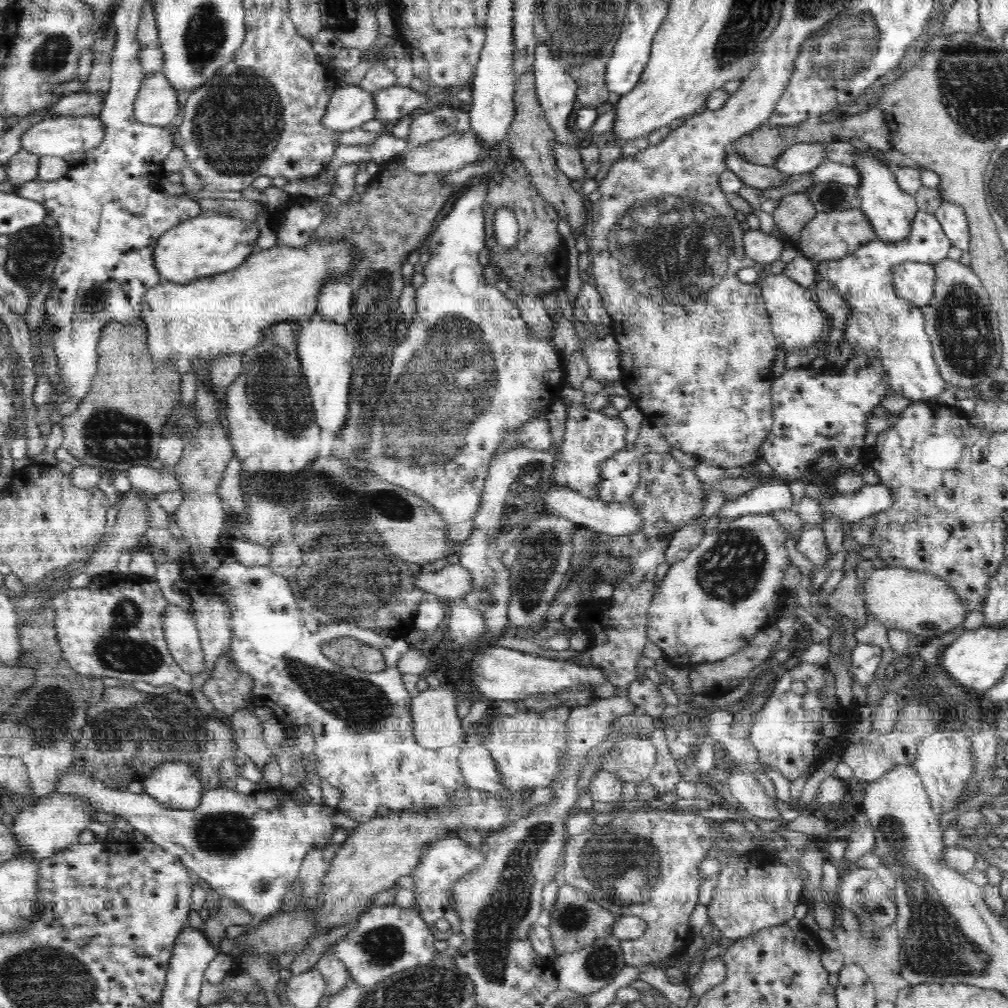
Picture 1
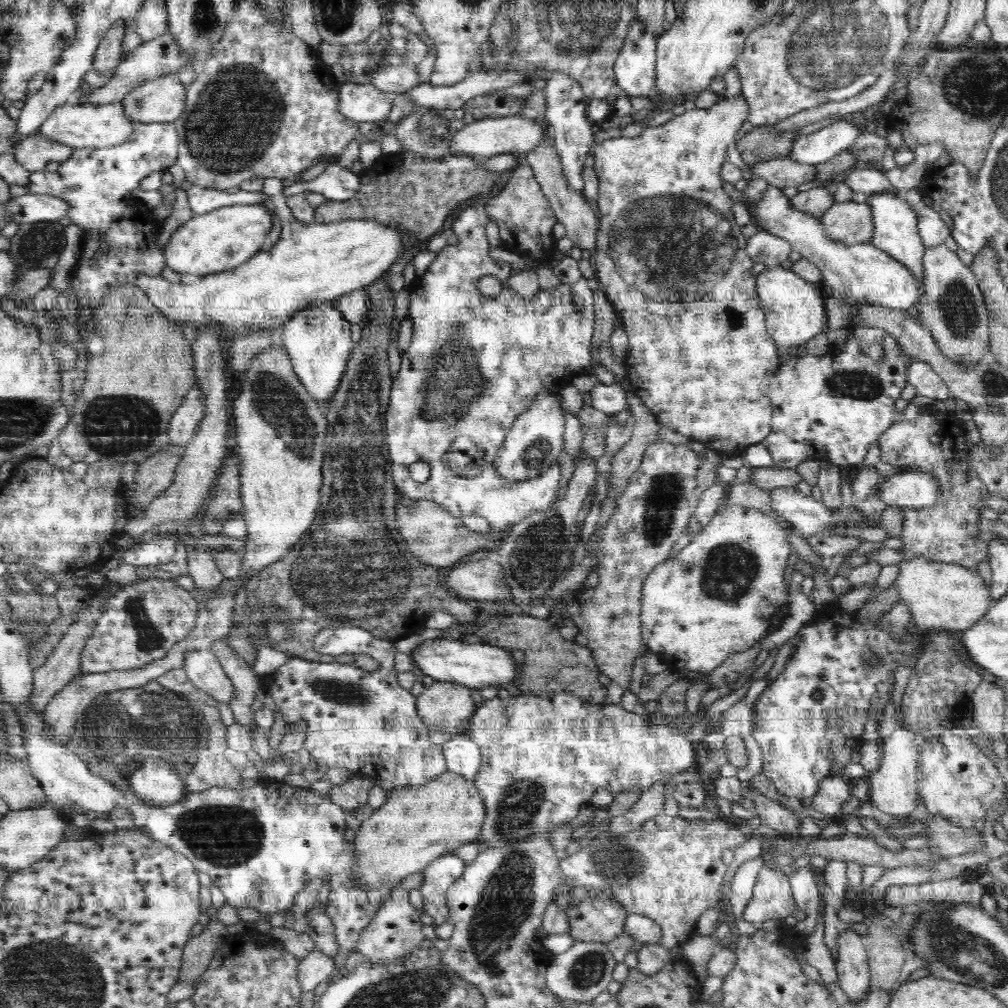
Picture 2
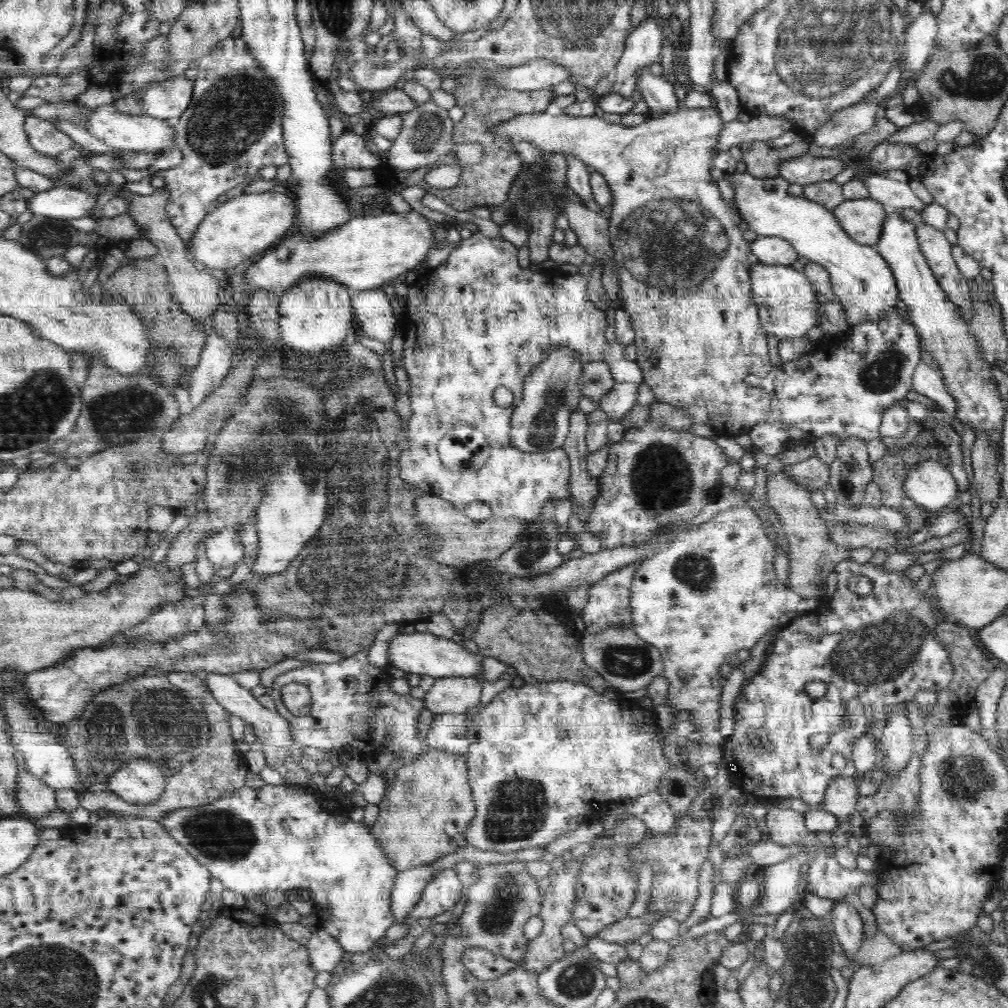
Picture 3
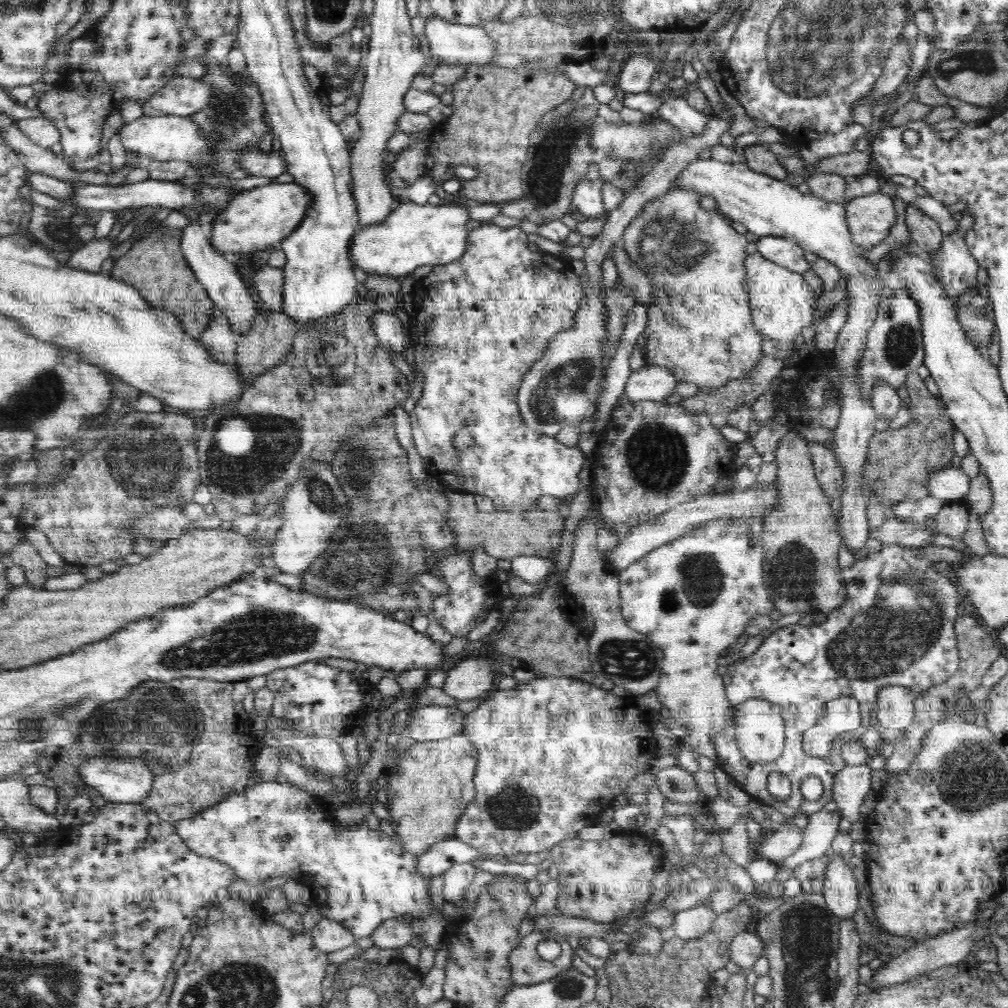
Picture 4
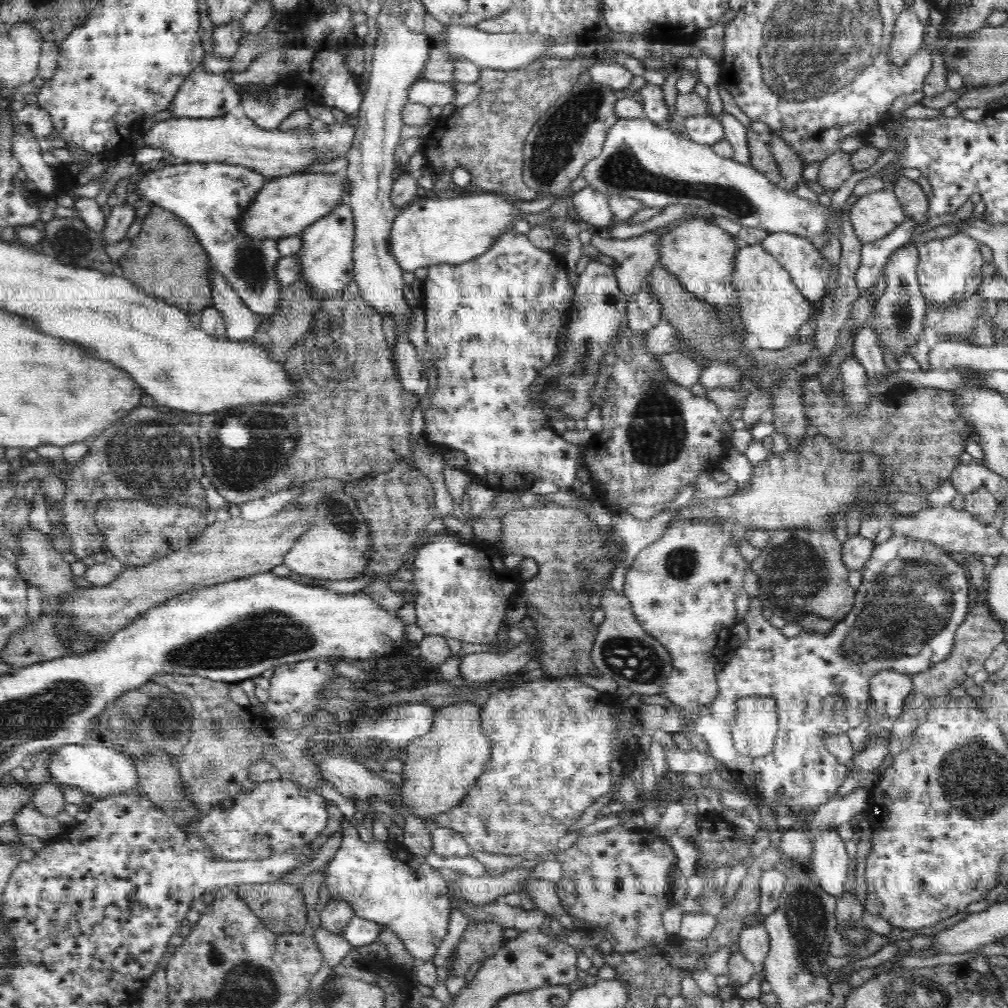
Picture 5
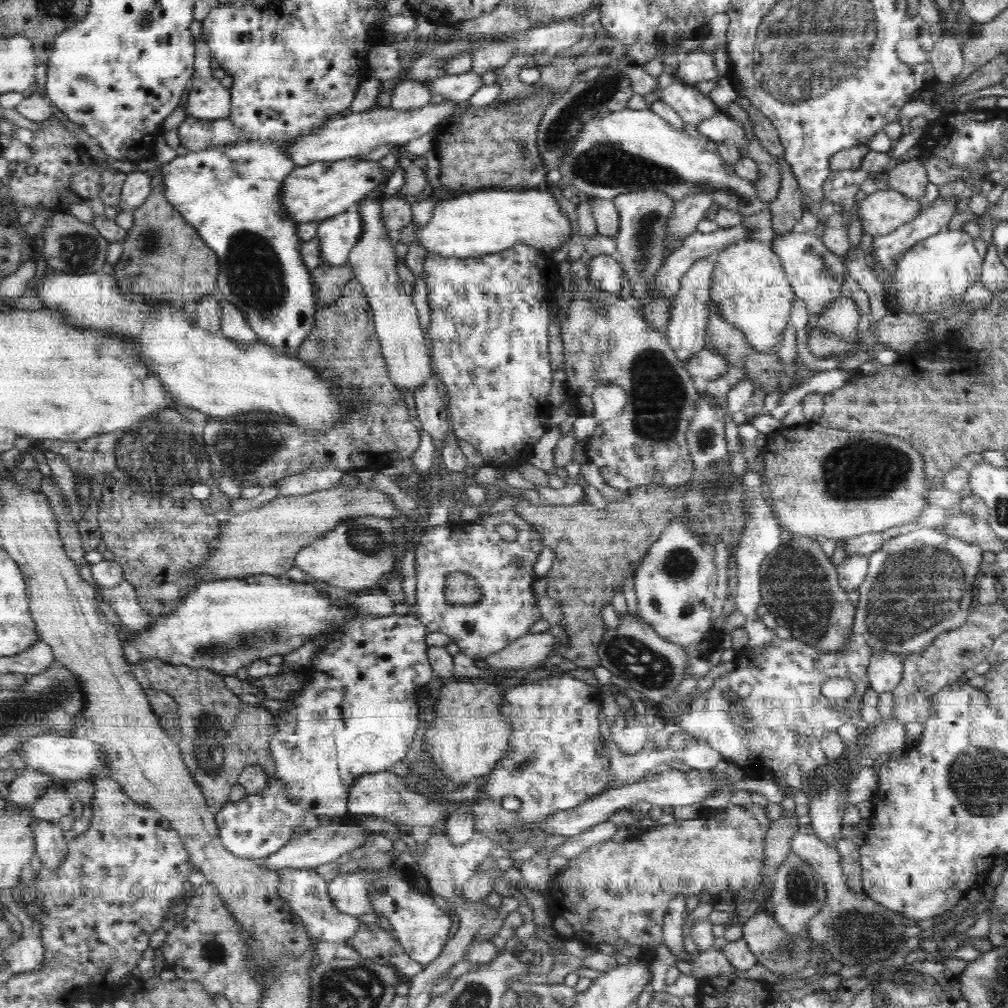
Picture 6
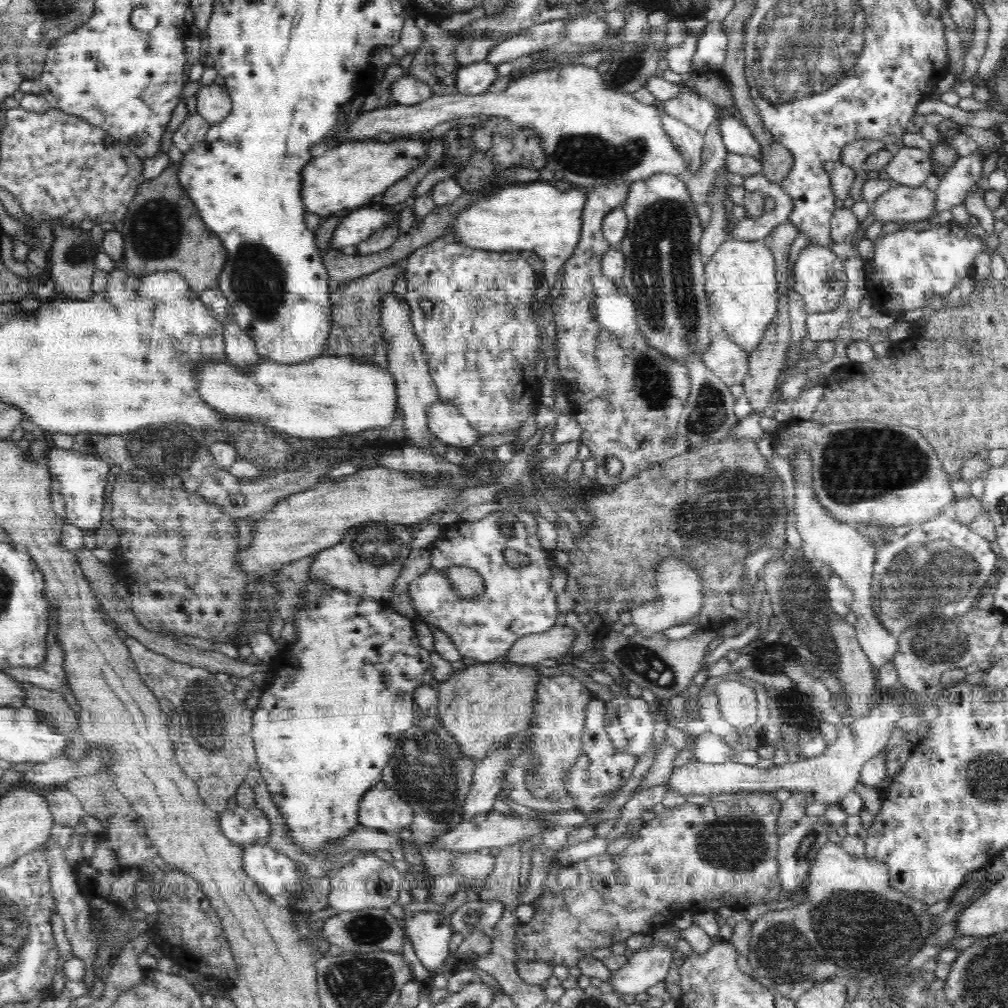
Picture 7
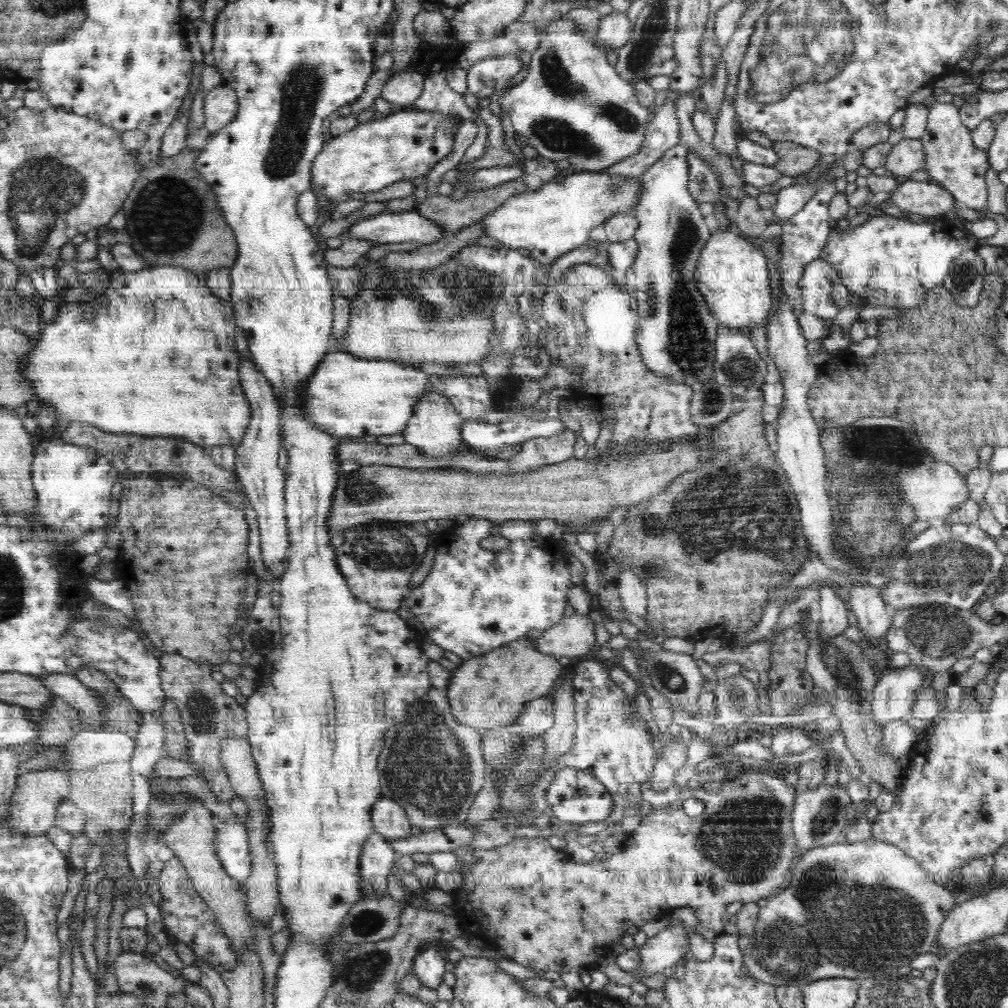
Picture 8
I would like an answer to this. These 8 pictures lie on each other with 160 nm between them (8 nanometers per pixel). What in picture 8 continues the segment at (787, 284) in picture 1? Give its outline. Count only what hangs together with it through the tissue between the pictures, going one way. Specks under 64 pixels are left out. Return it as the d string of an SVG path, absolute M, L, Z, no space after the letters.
M736 231L712 232L707 246L700 252L700 260L696 264L696 289L702 293L712 317L728 328L745 328L752 338L750 330L768 318L773 306L771 278L767 267L767 258L758 242L751 242Z

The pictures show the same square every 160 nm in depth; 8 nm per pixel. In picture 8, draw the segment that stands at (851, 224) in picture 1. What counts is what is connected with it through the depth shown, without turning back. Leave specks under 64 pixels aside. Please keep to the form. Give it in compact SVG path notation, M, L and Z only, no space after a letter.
M909 178L900 181L898 188L890 194L890 200L900 212L923 217L943 216L957 204L954 196L940 184Z

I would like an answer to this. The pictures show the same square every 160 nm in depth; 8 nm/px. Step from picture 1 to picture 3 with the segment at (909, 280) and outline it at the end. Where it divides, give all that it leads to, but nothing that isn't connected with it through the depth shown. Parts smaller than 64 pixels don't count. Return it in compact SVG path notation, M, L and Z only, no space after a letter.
M737 170L727 175L736 188L731 202L748 223L749 230L760 236L784 238L799 256L805 256L829 272L832 290L846 312L850 328L863 322L878 322L896 308L900 299L890 265L873 246L862 246L848 237L833 210L804 196L790 196L789 183L781 177L760 178Z

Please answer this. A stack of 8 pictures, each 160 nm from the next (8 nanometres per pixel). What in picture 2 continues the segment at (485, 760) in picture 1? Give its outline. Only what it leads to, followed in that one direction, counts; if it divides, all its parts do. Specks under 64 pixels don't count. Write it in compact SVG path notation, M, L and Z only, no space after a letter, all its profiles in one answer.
M467 731L451 735L444 744L446 764L450 772L461 774L464 779L474 782L482 766L481 748L471 739Z

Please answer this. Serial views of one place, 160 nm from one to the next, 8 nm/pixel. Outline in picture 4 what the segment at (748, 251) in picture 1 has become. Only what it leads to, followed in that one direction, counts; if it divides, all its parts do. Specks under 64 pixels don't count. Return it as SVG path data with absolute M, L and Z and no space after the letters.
M776 236L760 237L755 244L758 246L757 252L764 258L792 272L804 274L811 268L811 263L804 257L804 250L791 239Z

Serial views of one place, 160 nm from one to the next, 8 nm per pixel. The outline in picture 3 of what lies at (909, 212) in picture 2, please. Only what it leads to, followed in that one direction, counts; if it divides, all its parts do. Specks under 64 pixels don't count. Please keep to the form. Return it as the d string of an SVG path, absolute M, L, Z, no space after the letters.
M898 211L888 213L884 219L882 226L882 234L880 240L874 245L874 250L878 251L884 257L886 263L890 265L894 277L896 277L896 286L898 287L899 299L908 306L910 322L917 328L918 334L923 341L923 346L928 354L933 356L937 366L940 368L944 385L948 389L948 393L954 397L956 401L956 409L958 409L958 420L962 423L968 423L977 433L984 431L995 444L1001 446L1001 457L1003 456L1001 434L1003 433L1003 422L1005 421L1004 411L1002 408L1002 400L1004 399L998 391L998 383L991 371L989 365L990 358L984 353L976 349L974 339L968 333L967 323L960 317L960 311L954 303L948 301L945 292L940 288L934 273L928 266L926 257L920 251L918 236L916 233L917 226L914 221L904 219Z

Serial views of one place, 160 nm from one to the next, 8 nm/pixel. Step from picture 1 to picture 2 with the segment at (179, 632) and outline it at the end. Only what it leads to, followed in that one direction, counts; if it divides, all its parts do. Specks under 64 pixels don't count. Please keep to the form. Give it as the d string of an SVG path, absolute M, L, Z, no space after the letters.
M190 650L184 658L182 669L194 687L210 694L216 702L229 705L234 698L234 685L211 650Z

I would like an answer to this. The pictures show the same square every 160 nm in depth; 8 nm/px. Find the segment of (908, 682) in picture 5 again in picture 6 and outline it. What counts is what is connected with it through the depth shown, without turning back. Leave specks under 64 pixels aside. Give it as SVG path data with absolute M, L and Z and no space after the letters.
M877 653L867 669L869 687L876 693L893 693L904 677L904 658L890 655L890 653Z

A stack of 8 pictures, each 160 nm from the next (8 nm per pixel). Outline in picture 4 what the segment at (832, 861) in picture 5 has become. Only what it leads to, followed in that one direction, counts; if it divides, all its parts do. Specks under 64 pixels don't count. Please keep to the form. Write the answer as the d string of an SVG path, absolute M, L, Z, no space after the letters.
M830 852L830 864L824 876L824 898L828 910L839 920L854 918L858 910L858 886L852 878L852 869L845 865L842 856Z

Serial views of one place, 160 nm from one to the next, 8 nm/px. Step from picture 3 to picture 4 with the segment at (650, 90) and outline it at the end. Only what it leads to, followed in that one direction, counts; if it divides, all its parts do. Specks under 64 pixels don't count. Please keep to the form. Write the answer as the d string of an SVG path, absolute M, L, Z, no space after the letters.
M670 95L661 102L655 117L672 123L682 131L683 138L697 137L705 129L710 117L688 104L684 95Z

